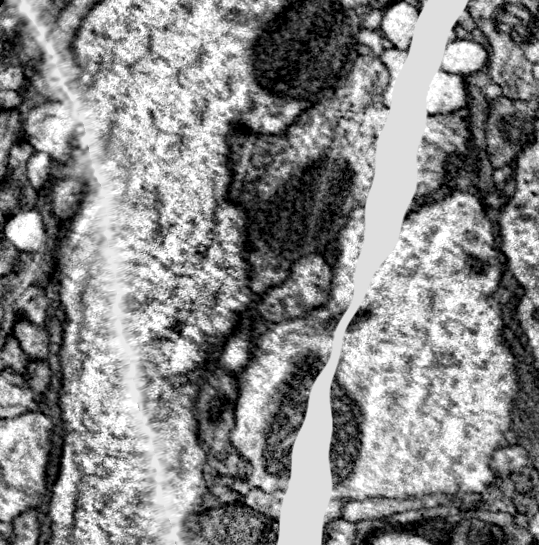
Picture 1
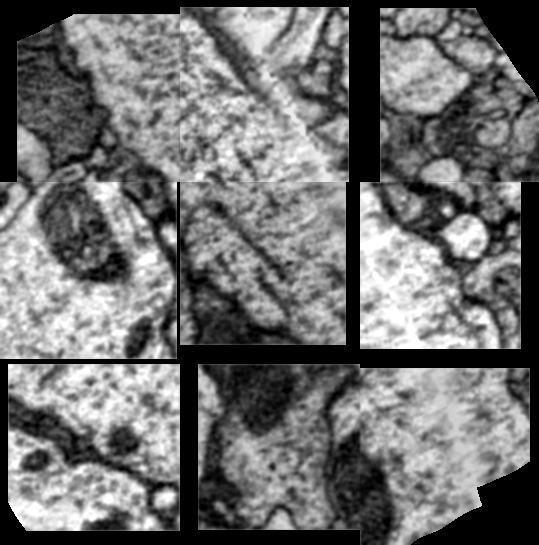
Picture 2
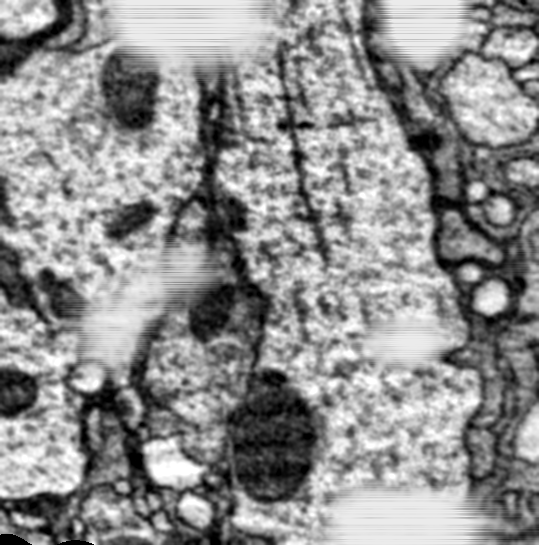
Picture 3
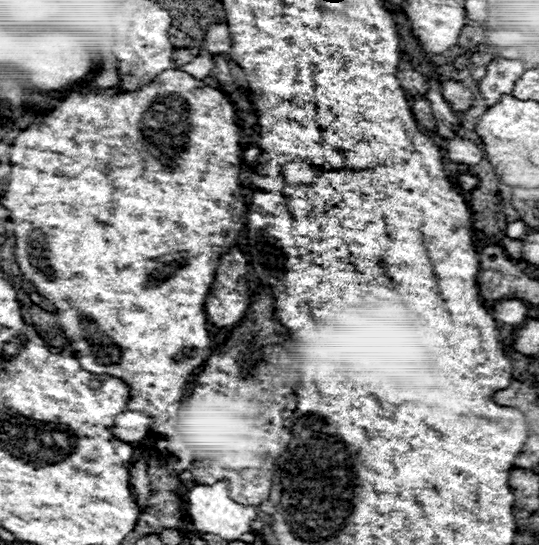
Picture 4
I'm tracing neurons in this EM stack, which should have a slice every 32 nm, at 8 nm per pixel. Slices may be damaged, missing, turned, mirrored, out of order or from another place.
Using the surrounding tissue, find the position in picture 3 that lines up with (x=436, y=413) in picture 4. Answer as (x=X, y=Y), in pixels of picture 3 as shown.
(x=393, y=372)

